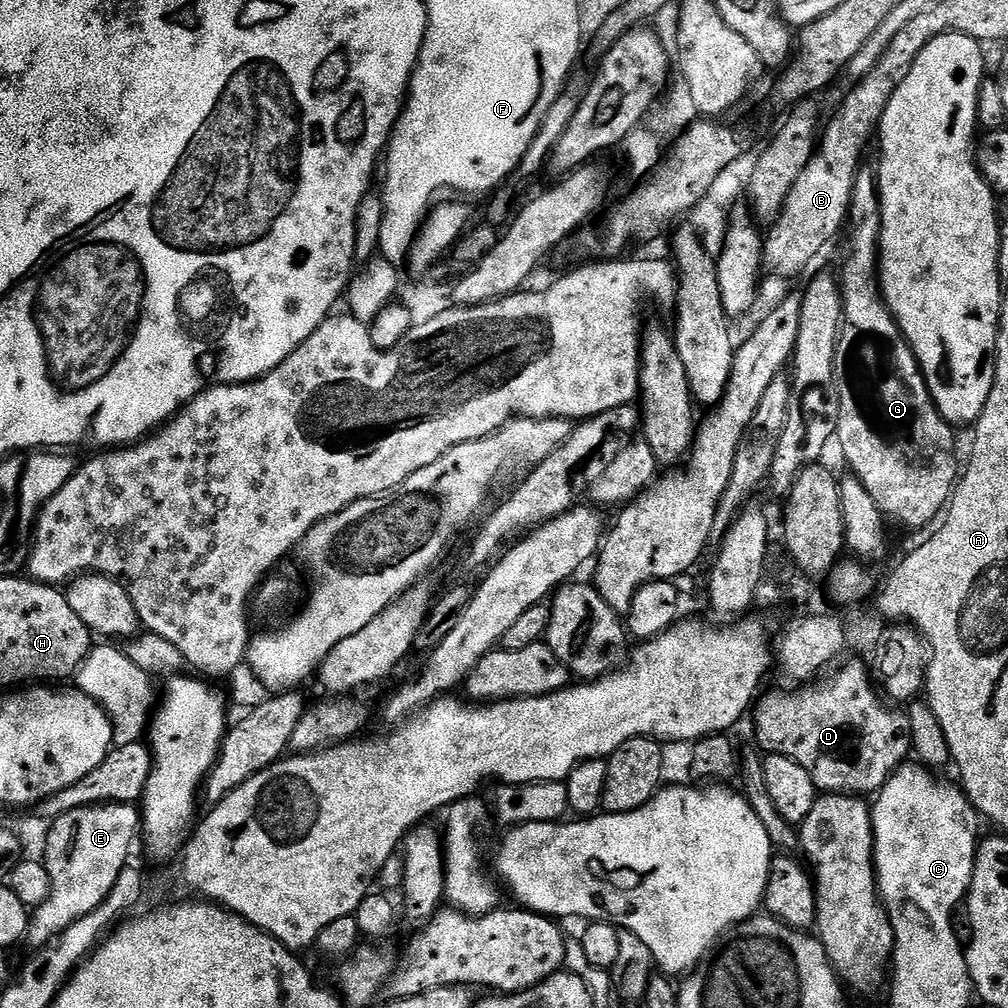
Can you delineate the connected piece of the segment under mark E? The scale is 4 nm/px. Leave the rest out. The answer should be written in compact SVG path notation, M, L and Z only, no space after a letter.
M106 804L90 808L70 810L70 814L62 814L57 820L51 821L48 832L48 841L44 844L42 863L50 874L50 894L46 902L42 902L31 913L26 933L27 943L33 944L33 949L39 950L49 944L56 937L63 934L66 929L78 918L90 914L114 890L114 882L118 882L118 874L129 867L128 855L132 852L132 843L136 840L136 832L141 831L142 816L130 804Z

